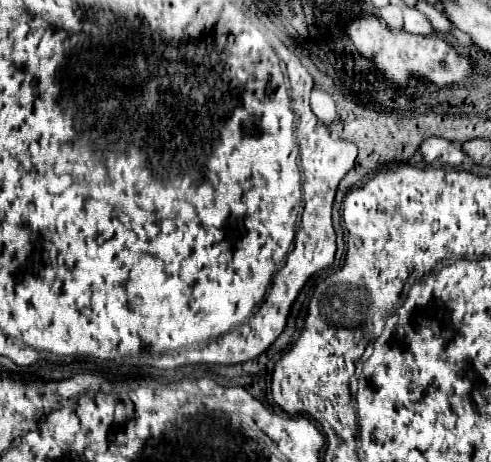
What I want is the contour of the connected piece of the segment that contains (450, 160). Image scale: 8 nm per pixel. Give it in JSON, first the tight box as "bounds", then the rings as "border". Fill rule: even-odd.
{"bounds":[421,137,467,165],"border":[[[431,137],[425,139],[421,145],[421,155],[427,163],[443,163],[443,165],[461,165],[467,157],[461,147],[455,147],[451,141],[443,137]]]}

